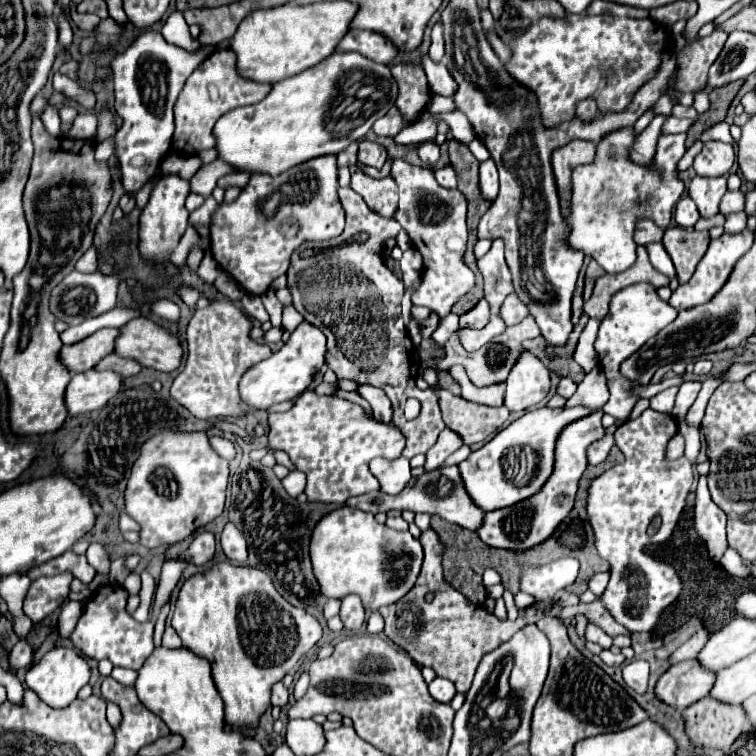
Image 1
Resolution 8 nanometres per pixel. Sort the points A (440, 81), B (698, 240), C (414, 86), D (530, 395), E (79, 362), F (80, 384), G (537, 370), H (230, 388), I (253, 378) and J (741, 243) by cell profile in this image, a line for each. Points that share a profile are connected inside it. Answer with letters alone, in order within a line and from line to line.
A
B
C
D G
E
F
H
I
J

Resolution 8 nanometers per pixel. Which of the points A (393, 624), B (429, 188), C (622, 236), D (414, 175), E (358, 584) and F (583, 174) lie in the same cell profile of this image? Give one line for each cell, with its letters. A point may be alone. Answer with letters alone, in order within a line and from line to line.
A
B D
C F
E

